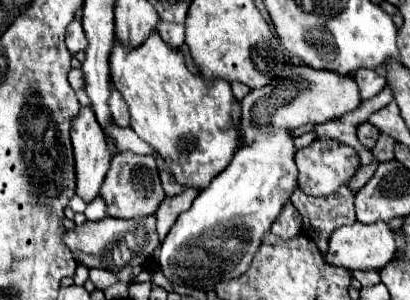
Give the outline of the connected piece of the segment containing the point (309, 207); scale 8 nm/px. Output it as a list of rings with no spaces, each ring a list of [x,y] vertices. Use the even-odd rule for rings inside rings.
[[[344,184],[330,196],[308,196],[296,186],[290,198],[304,220],[302,232],[316,242],[324,258],[326,258],[326,248],[332,232],[344,224],[356,222],[354,196],[356,196],[356,190]]]

